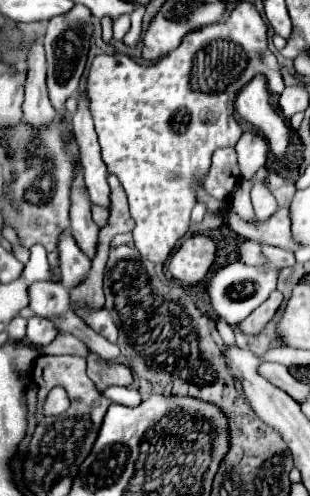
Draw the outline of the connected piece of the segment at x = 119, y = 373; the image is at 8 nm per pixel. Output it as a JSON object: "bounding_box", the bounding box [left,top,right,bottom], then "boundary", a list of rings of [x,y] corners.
{"bounding_box":[87,353,133,393],"boundary":[[[89,353],[89,357],[87,357],[87,375],[99,387],[101,393],[113,385],[129,387],[133,383],[133,373],[127,365],[109,363],[109,361],[101,359],[99,355],[93,355],[93,353]]]}

